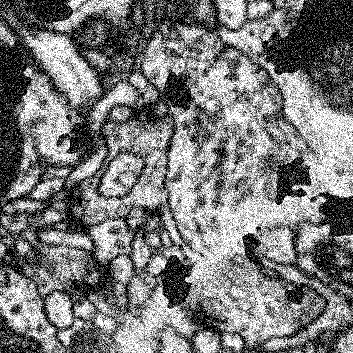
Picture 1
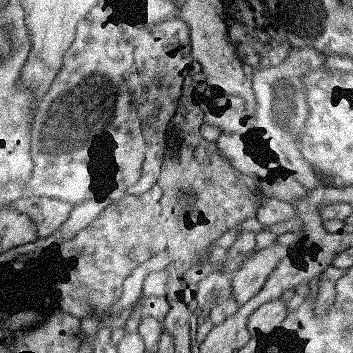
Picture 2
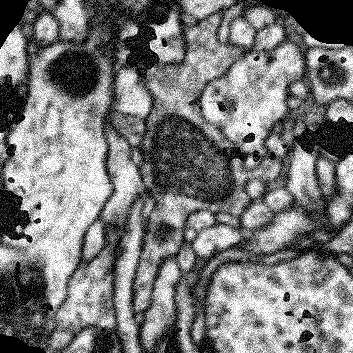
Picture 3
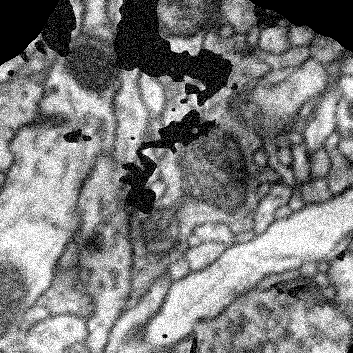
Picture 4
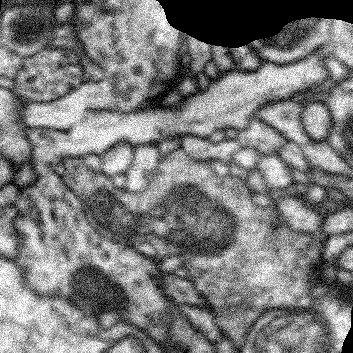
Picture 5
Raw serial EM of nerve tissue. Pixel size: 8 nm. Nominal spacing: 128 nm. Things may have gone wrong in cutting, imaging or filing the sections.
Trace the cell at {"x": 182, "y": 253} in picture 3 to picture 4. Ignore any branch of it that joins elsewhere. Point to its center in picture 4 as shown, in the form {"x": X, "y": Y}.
{"x": 181, "y": 268}

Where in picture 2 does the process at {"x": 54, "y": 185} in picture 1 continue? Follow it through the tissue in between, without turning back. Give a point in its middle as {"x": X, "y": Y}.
{"x": 277, "y": 90}

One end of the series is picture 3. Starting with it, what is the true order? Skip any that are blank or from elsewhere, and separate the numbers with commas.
3, 4, 5, 2, 1

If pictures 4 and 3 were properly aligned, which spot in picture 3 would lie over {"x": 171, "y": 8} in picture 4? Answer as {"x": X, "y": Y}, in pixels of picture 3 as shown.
{"x": 139, "y": 0}

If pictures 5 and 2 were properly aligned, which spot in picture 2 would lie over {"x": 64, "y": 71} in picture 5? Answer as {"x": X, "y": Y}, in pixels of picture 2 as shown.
{"x": 261, "y": 47}

